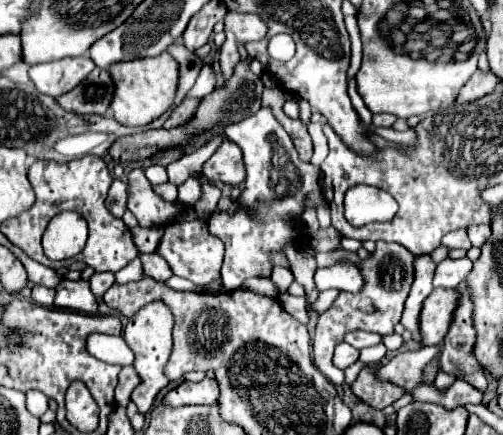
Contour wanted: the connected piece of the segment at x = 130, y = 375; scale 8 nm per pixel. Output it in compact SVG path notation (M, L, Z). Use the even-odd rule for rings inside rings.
M123 366L121 374L119 374L119 382L115 388L115 400L119 406L127 406L129 404L129 396L131 392L141 384L139 374L135 372L133 366Z

